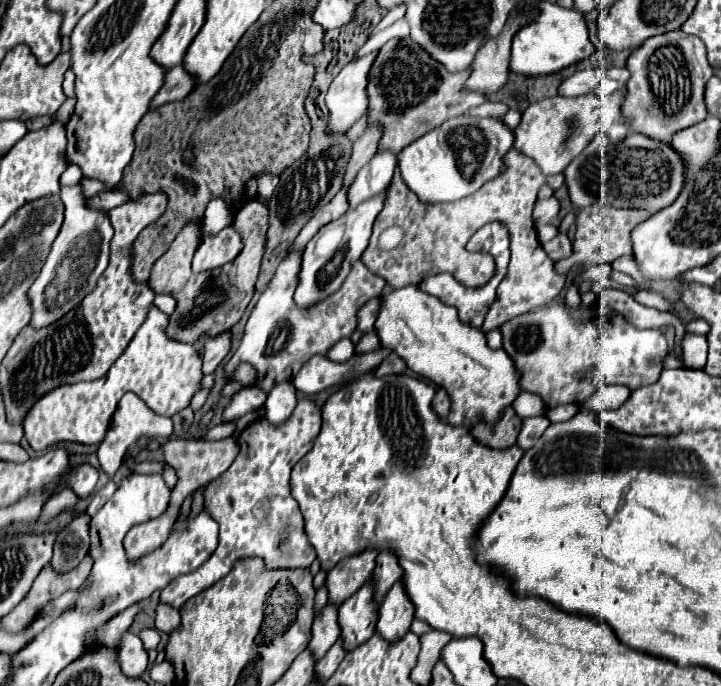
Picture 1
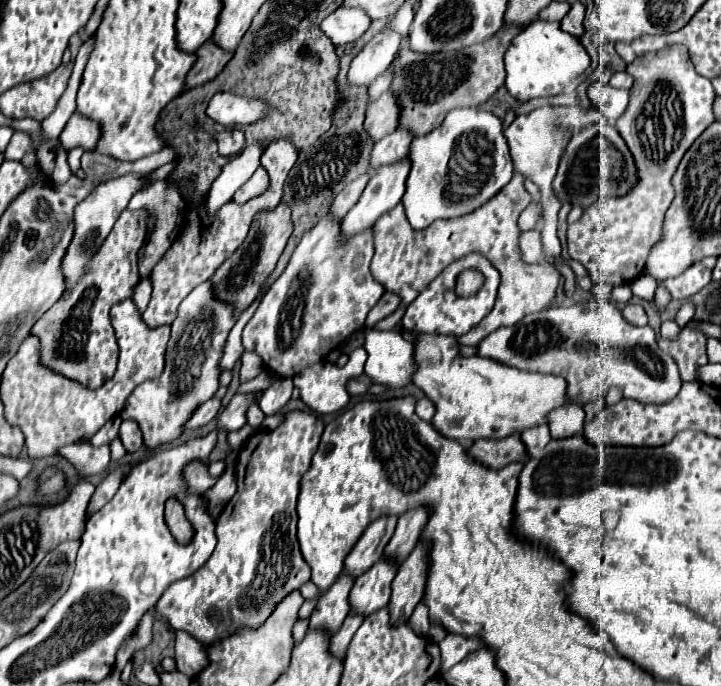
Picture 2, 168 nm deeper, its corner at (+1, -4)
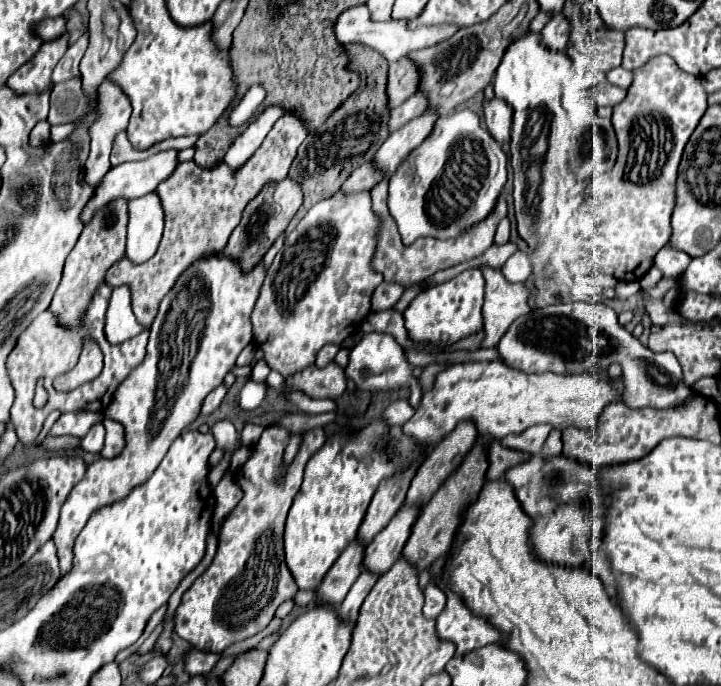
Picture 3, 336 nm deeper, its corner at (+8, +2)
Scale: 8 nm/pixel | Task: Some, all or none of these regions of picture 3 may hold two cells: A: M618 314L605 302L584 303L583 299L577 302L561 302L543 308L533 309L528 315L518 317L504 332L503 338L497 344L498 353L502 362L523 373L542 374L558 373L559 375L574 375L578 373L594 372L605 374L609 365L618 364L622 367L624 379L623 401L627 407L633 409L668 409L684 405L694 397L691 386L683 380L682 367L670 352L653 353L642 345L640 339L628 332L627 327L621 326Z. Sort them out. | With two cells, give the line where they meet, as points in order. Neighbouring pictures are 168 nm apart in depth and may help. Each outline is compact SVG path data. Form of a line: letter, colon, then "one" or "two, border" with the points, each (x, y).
A: one

